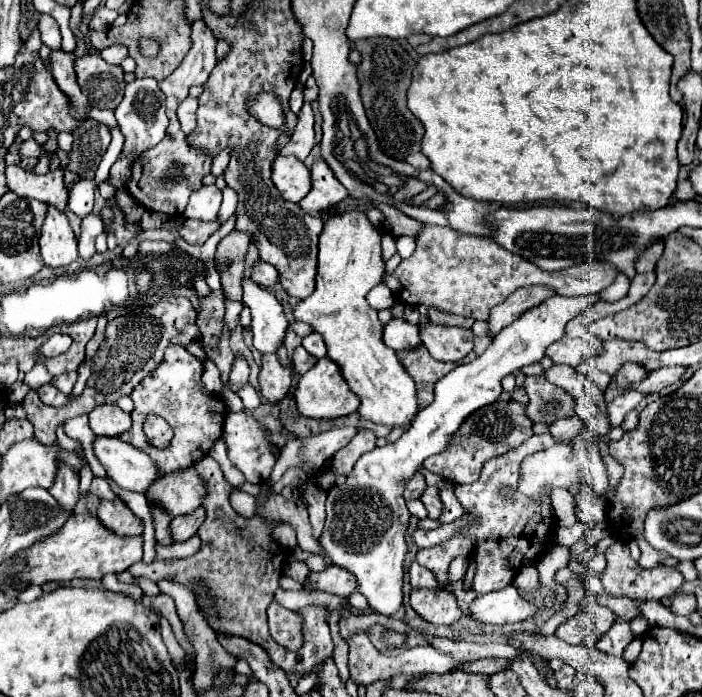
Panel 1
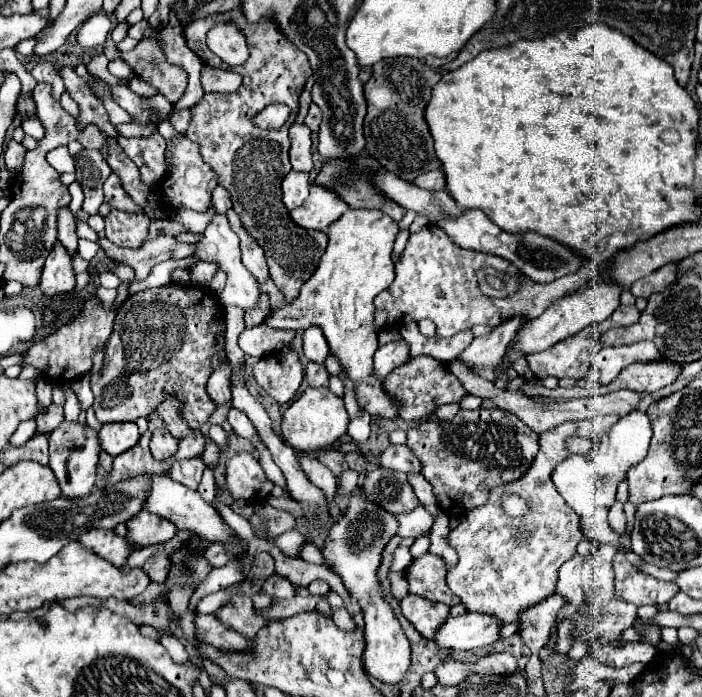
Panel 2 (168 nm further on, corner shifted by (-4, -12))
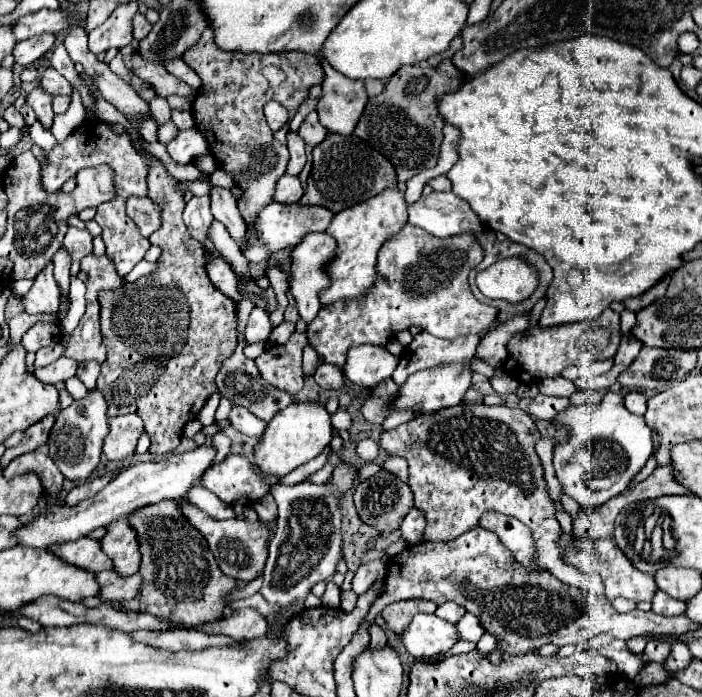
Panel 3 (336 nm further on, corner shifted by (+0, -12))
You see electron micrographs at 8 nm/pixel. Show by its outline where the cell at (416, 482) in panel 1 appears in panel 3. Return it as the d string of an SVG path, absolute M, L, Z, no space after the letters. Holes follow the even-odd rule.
M382 470L376 476L372 476L368 480L362 480L356 486L354 504L356 504L358 516L360 516L360 520L364 524L376 528L378 532L390 534L390 532L396 532L400 528L400 522L404 520L404 516L414 506L414 496L412 496L412 490L410 490L410 486L406 482L402 482L398 476Z

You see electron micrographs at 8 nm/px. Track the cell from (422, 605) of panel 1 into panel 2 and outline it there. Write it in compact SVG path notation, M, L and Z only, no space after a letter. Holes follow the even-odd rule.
M408 594L406 598L402 598L400 608L402 608L402 614L414 624L414 628L424 638L432 638L436 628L440 628L440 624L444 624L444 620L450 616L448 604L430 602L416 594Z

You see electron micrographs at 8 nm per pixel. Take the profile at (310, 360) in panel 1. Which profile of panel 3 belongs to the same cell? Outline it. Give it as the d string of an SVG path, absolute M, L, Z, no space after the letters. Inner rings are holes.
M322 364L316 374L314 380L318 386L322 386L324 390L340 390L344 386L344 374L342 368L336 368L334 364Z

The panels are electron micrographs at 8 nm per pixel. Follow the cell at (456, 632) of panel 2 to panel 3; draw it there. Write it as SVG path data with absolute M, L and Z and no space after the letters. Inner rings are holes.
M416 614L400 634L400 642L416 660L428 660L436 654L448 652L452 644L458 642L458 634L454 624L434 614Z

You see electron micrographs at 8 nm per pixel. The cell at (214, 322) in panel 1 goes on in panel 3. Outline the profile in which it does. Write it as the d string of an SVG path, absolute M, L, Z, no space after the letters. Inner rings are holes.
M212 394L212 396L208 398L208 402L204 404L204 408L200 410L200 414L198 414L198 420L200 420L203 426L214 424L216 408L218 408L218 400L220 400L220 396Z

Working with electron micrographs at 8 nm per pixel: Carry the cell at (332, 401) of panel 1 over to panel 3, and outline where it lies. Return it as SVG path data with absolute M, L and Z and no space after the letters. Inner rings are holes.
M298 402L282 412L278 412L272 422L268 422L264 436L254 446L254 464L266 476L282 478L296 470L298 466L306 464L308 460L316 458L332 440L332 424L330 414L326 412L324 404L320 402Z

